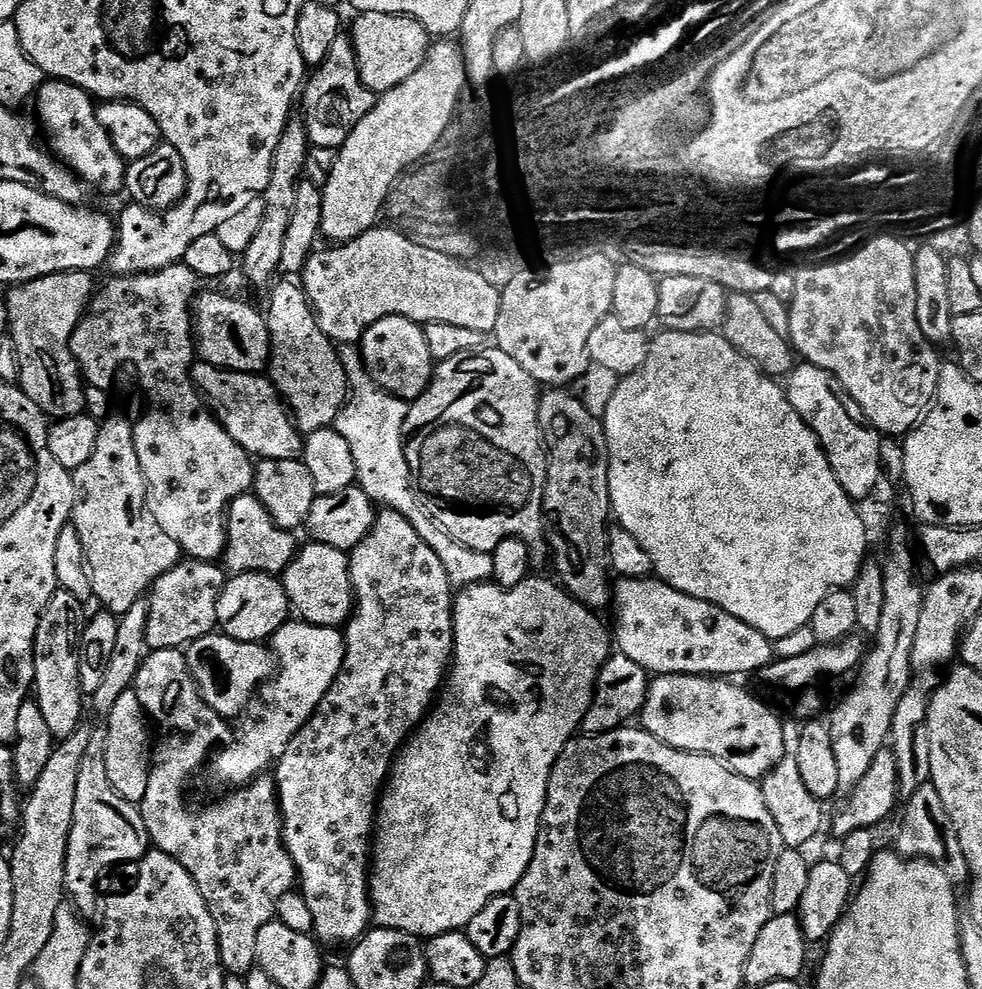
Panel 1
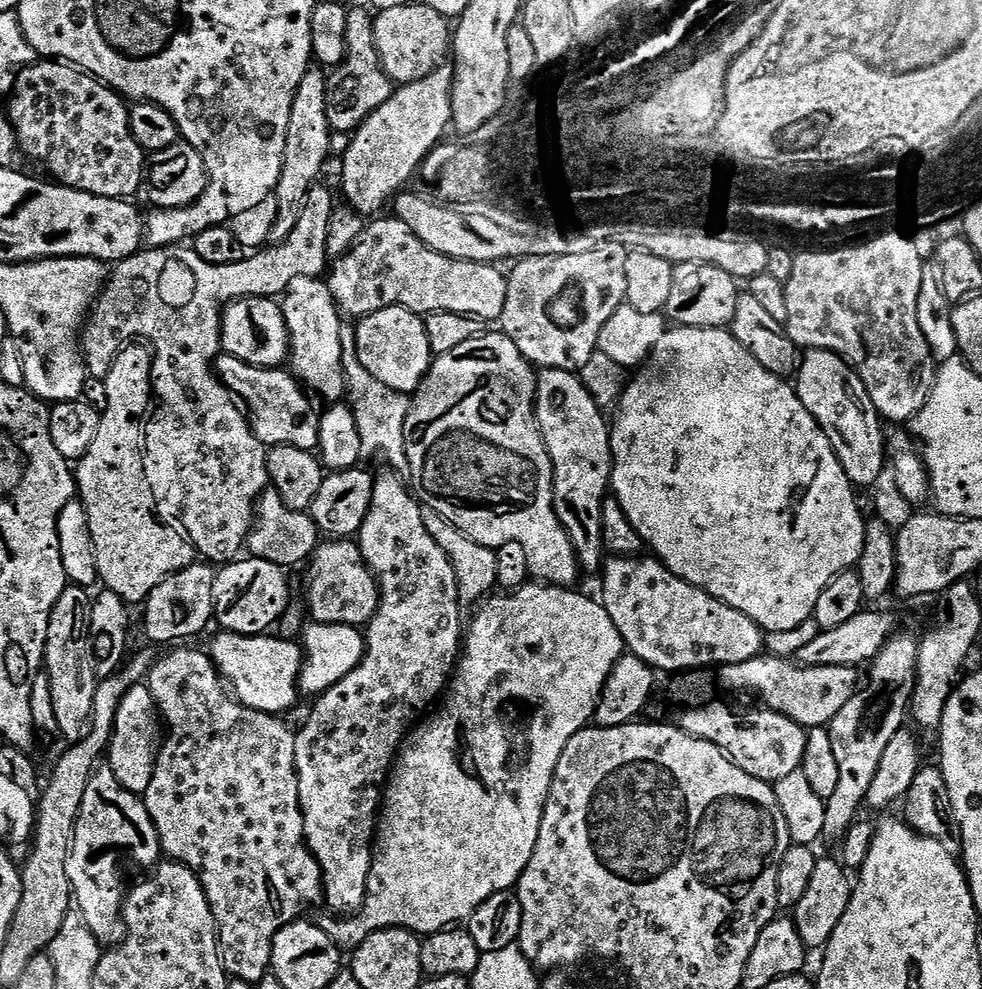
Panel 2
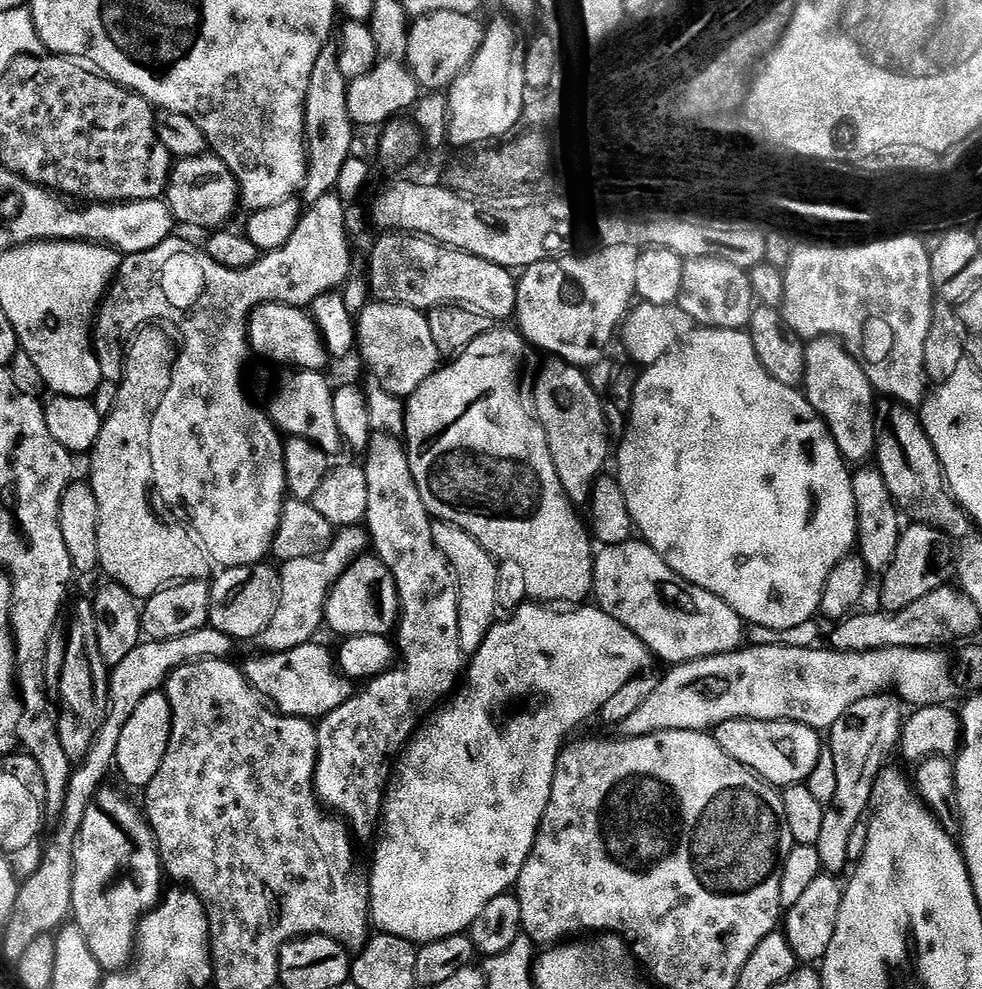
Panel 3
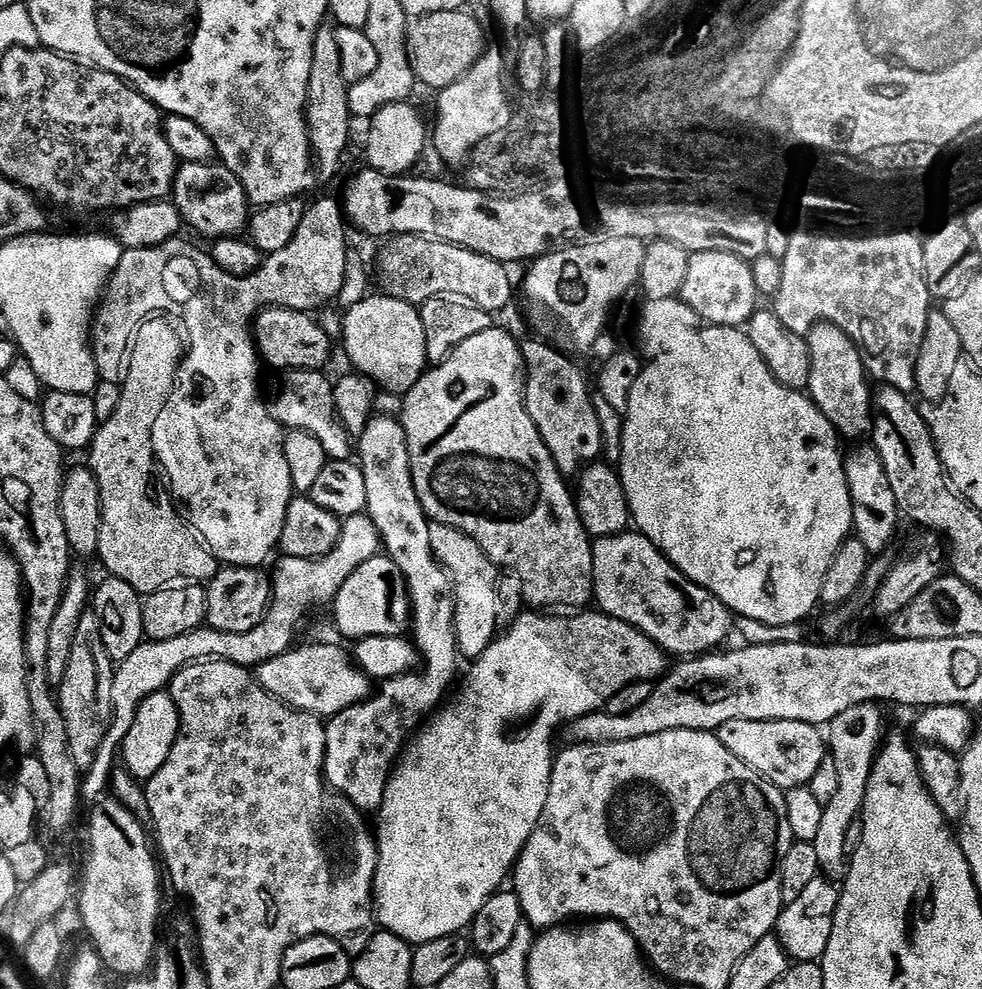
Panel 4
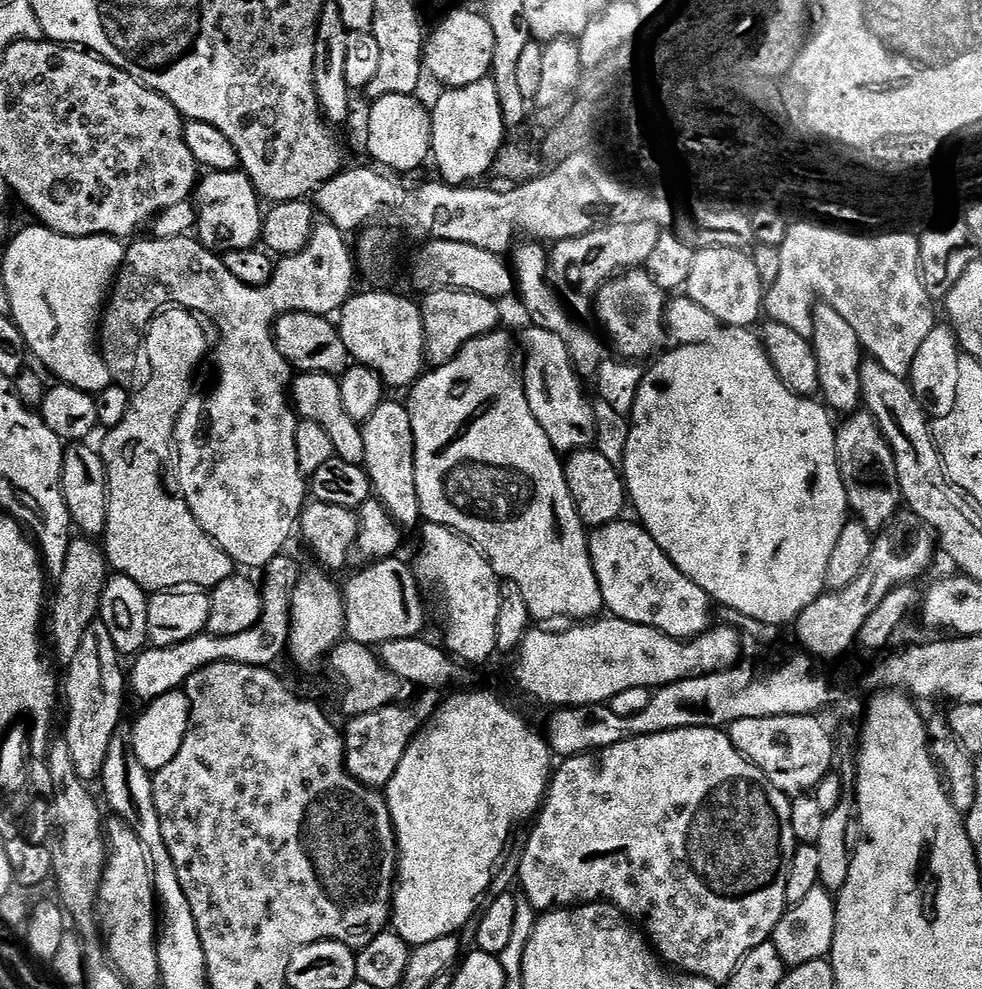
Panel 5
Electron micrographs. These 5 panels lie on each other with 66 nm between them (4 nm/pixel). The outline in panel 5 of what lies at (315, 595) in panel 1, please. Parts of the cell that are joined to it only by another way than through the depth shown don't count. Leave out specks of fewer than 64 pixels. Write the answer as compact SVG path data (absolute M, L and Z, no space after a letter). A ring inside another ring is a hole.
M389 558L369 563L343 589L348 610L347 639L379 646L388 640L419 637L424 628L424 600L420 597L421 581L411 563Z

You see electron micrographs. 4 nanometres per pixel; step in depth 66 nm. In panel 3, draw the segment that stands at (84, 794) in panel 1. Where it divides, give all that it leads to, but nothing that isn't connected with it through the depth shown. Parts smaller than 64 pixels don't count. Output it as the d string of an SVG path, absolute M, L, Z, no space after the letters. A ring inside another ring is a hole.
M101 787L84 810L72 847L71 882L73 921L82 932L100 969L107 973L127 967L128 953L135 947L139 921L144 913L156 907L164 888L163 864L147 819L137 807L135 809L122 795L108 787Z

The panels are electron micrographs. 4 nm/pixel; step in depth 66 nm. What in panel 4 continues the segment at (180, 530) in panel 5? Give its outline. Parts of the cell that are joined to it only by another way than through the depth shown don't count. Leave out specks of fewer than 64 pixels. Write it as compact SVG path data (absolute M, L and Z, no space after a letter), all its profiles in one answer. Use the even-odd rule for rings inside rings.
M148 322L148 328L140 332L140 344L134 344L134 359L120 390L118 410L114 410L114 414L110 414L110 418L97 427L96 437L90 445L90 467L100 487L102 506L98 560L104 563L104 572L109 577L122 579L139 594L161 592L163 588L177 582L208 582L218 571L216 557L203 543L183 523L180 525L176 520L167 520L166 517L160 516L159 510L152 505L152 500L148 497L148 487L152 484L152 468L154 472L152 423L155 422L156 415L163 410L164 403L167 405L171 401L172 389L177 385L176 373L180 371L180 364L176 356L180 356L180 344L176 344L176 336L172 336L172 330L164 328L164 324Z

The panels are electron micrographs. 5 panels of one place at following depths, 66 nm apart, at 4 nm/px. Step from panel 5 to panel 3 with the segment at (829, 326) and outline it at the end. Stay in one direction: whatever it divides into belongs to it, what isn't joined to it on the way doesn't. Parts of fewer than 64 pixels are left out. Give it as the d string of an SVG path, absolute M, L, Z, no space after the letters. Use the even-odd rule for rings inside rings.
M817 338L804 345L806 368L802 391L810 406L824 419L840 455L845 461L864 460L876 451L876 418L878 408L872 405L874 389L862 366L841 346L838 340Z

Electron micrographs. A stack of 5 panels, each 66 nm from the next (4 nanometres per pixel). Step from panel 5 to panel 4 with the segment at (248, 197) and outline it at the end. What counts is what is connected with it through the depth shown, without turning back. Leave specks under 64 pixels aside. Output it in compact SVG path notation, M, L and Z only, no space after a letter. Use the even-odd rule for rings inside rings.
M201 162L179 165L176 173L176 182L172 190L171 199L180 211L181 221L193 224L204 236L209 236L209 241L215 242L224 237L239 237L244 228L250 224L250 205L248 195L244 193L242 182L230 169L225 168L220 162ZM208 184L216 184L213 192L208 192L200 197L200 192L208 188Z

